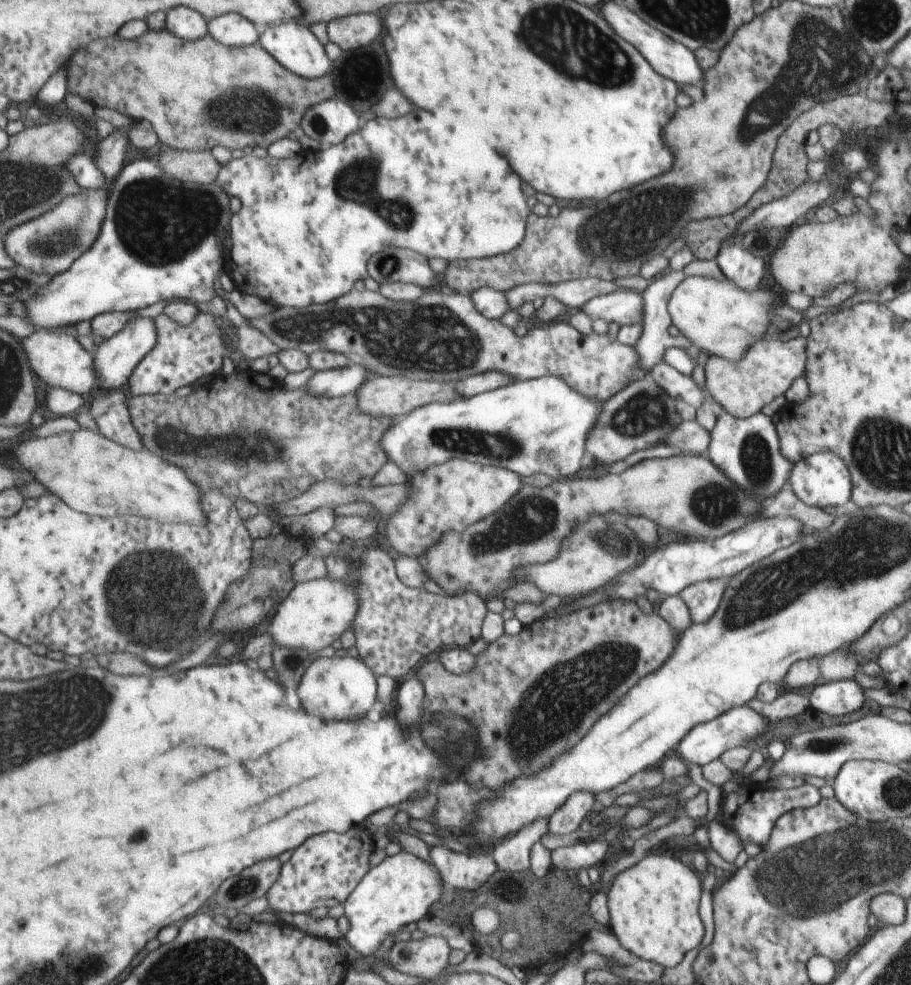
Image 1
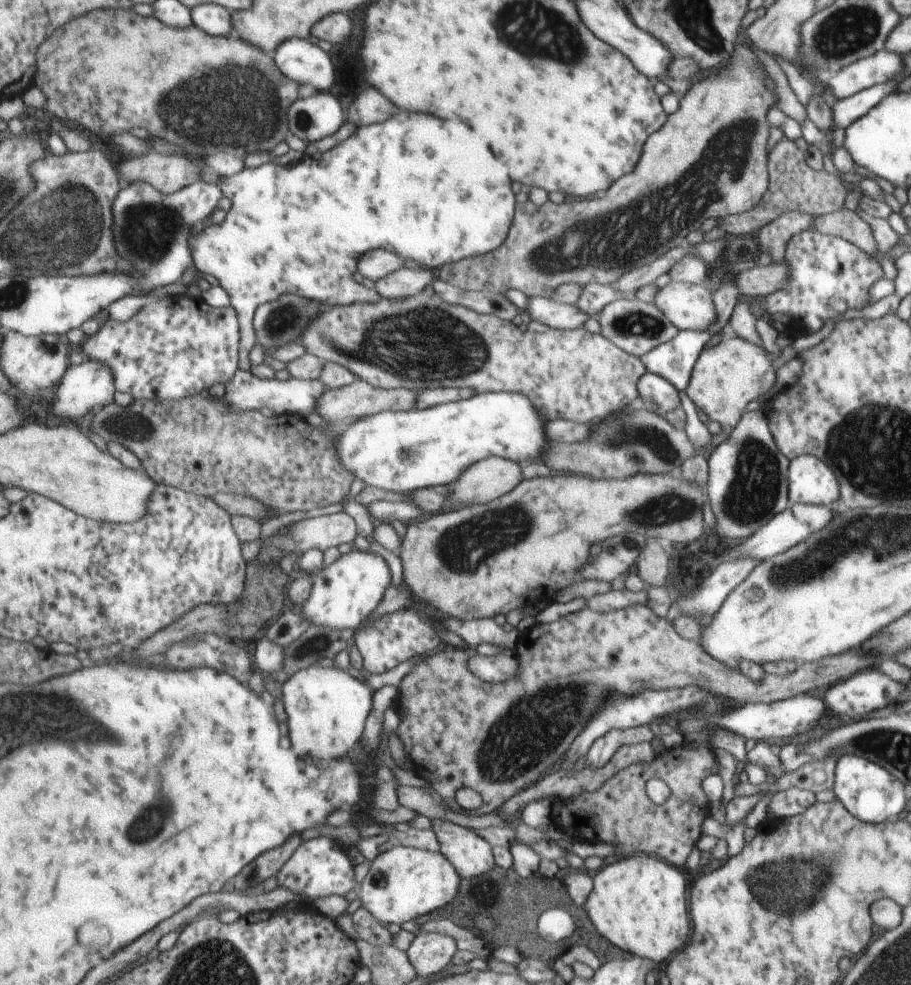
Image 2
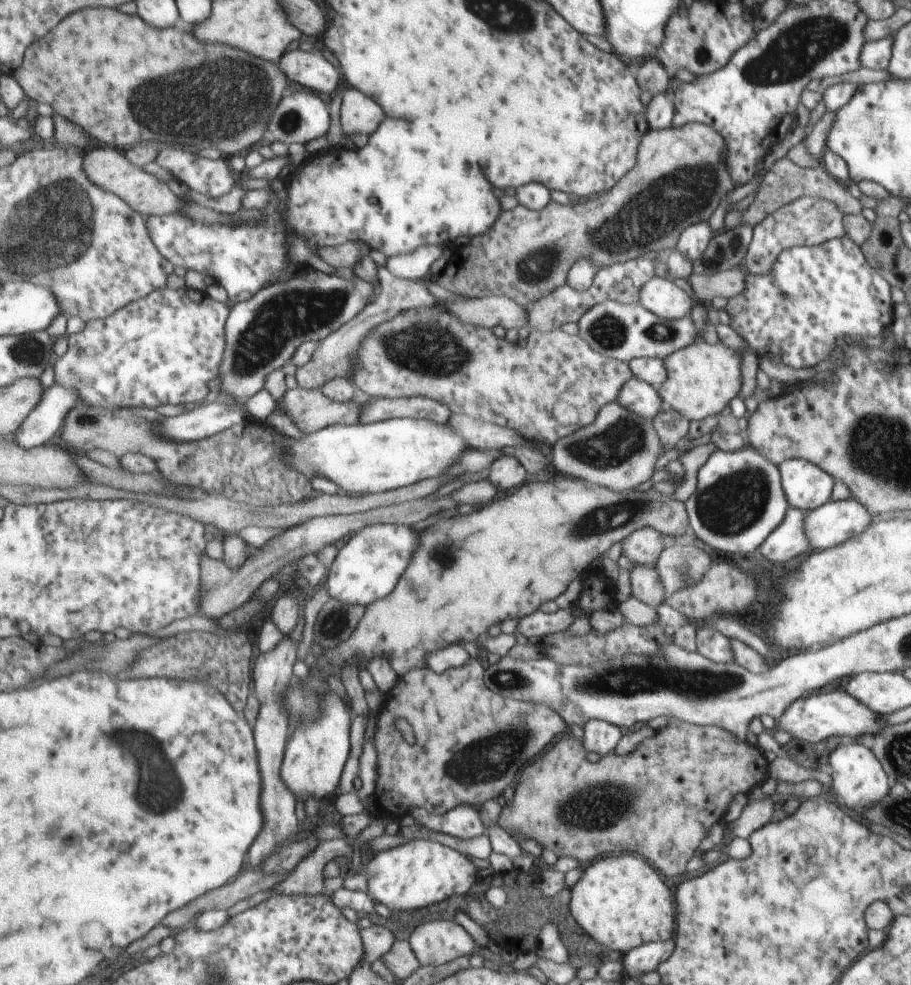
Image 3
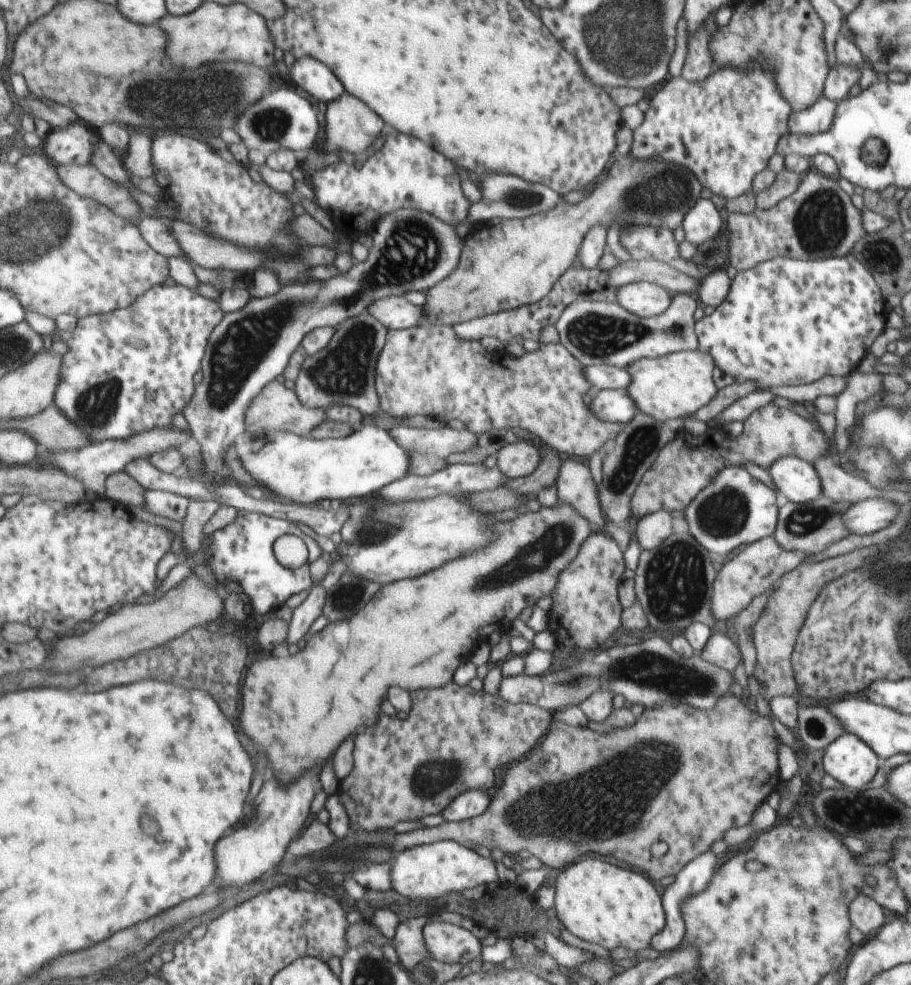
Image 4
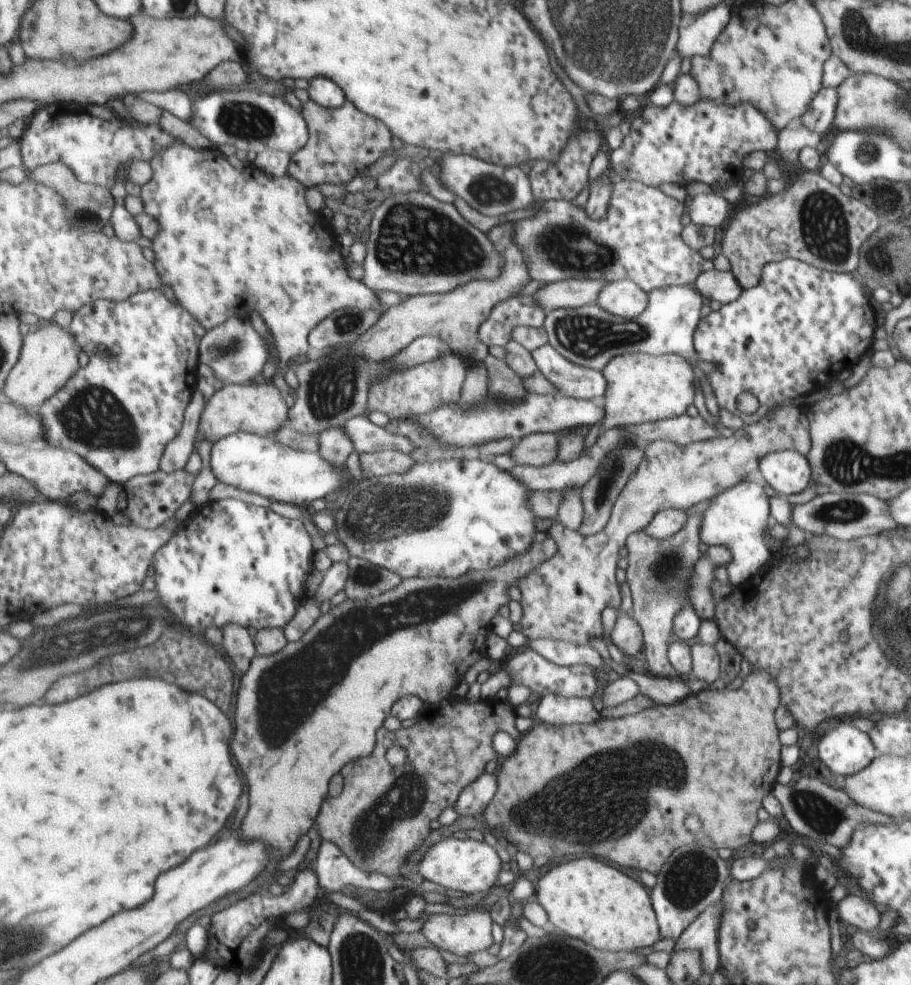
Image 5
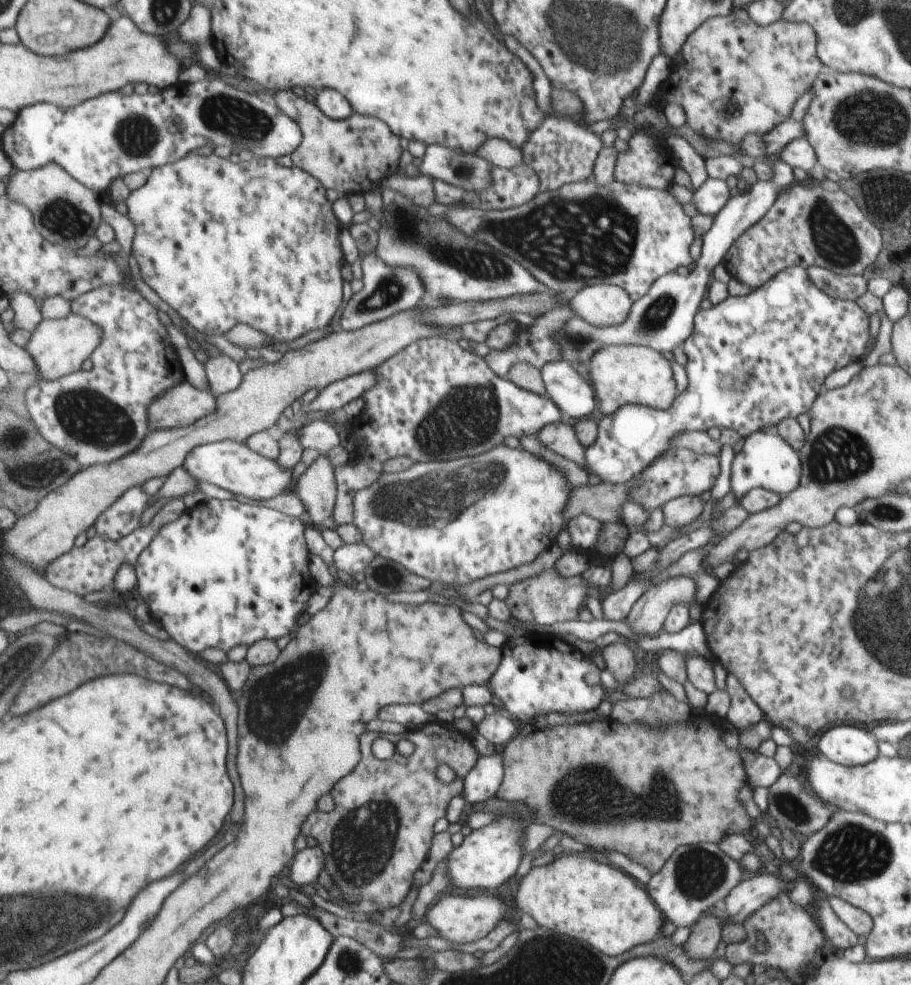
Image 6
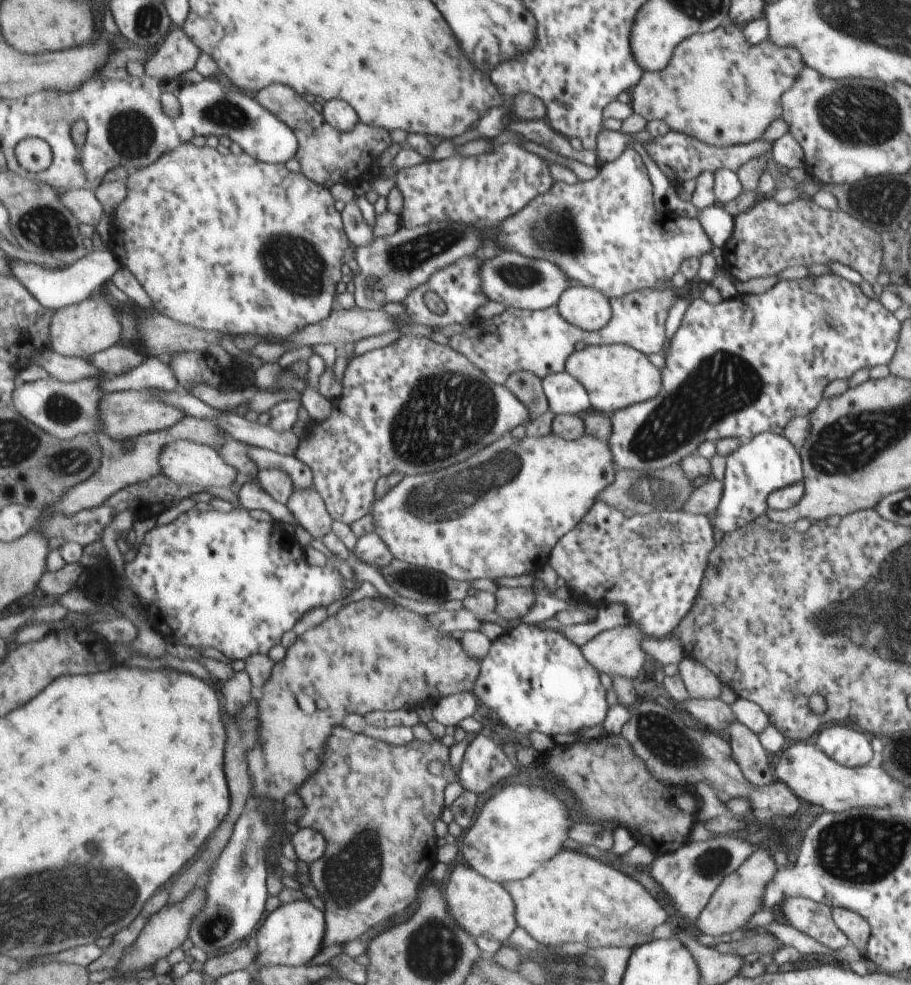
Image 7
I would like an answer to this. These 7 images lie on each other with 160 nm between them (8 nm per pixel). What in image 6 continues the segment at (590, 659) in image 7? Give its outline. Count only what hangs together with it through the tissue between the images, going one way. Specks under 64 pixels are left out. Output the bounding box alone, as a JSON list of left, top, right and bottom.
[623,577,703,636]

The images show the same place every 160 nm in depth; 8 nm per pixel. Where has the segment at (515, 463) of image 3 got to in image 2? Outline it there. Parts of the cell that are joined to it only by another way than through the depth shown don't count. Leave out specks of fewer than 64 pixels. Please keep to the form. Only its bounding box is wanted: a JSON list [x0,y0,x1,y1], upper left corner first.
[443,456,525,510]

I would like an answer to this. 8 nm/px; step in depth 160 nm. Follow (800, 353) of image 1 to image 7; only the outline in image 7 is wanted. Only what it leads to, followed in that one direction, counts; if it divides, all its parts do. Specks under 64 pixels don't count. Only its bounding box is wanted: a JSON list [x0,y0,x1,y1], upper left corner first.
[564,343,661,413]

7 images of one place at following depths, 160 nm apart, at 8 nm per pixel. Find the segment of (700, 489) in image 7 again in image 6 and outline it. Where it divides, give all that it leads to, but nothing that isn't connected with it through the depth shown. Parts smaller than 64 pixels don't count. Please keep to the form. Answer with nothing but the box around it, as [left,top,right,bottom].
[661,495,704,526]

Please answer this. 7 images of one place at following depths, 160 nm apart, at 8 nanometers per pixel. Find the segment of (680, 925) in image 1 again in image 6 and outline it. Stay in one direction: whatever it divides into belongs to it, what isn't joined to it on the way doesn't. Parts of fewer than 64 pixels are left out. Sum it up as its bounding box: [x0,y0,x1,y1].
[511,854,661,956]

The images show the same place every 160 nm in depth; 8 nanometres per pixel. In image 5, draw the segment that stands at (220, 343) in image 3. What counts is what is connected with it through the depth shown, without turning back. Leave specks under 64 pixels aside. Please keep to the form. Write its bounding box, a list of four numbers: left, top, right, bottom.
[39,289,208,486]

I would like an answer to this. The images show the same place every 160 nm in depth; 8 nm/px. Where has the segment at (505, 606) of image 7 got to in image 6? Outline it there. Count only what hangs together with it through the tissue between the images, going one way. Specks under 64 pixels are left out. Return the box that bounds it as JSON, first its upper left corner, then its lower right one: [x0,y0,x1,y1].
[504,568,589,626]

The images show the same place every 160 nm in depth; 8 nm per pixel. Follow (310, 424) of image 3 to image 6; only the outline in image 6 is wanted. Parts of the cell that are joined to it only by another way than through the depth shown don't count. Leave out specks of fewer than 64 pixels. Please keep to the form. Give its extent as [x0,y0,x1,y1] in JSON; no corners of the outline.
[148,383,217,429]

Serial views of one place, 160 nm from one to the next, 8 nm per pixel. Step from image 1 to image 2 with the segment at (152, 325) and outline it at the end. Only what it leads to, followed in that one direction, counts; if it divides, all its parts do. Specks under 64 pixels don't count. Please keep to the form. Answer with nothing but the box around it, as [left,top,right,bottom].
[50,360,117,422]

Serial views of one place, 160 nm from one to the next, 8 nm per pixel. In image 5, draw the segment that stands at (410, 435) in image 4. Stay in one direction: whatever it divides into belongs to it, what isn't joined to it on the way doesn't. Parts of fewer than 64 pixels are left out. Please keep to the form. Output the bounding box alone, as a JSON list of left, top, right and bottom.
[343,417,417,455]

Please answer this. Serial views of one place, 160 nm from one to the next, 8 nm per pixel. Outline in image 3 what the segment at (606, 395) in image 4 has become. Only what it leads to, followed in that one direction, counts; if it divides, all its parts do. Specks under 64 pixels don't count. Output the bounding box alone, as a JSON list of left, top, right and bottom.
[615,378,665,419]

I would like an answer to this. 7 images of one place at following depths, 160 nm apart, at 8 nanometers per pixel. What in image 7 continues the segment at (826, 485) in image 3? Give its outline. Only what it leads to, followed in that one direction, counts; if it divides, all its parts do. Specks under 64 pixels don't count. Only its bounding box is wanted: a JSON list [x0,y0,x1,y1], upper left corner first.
[710,431,801,536]

